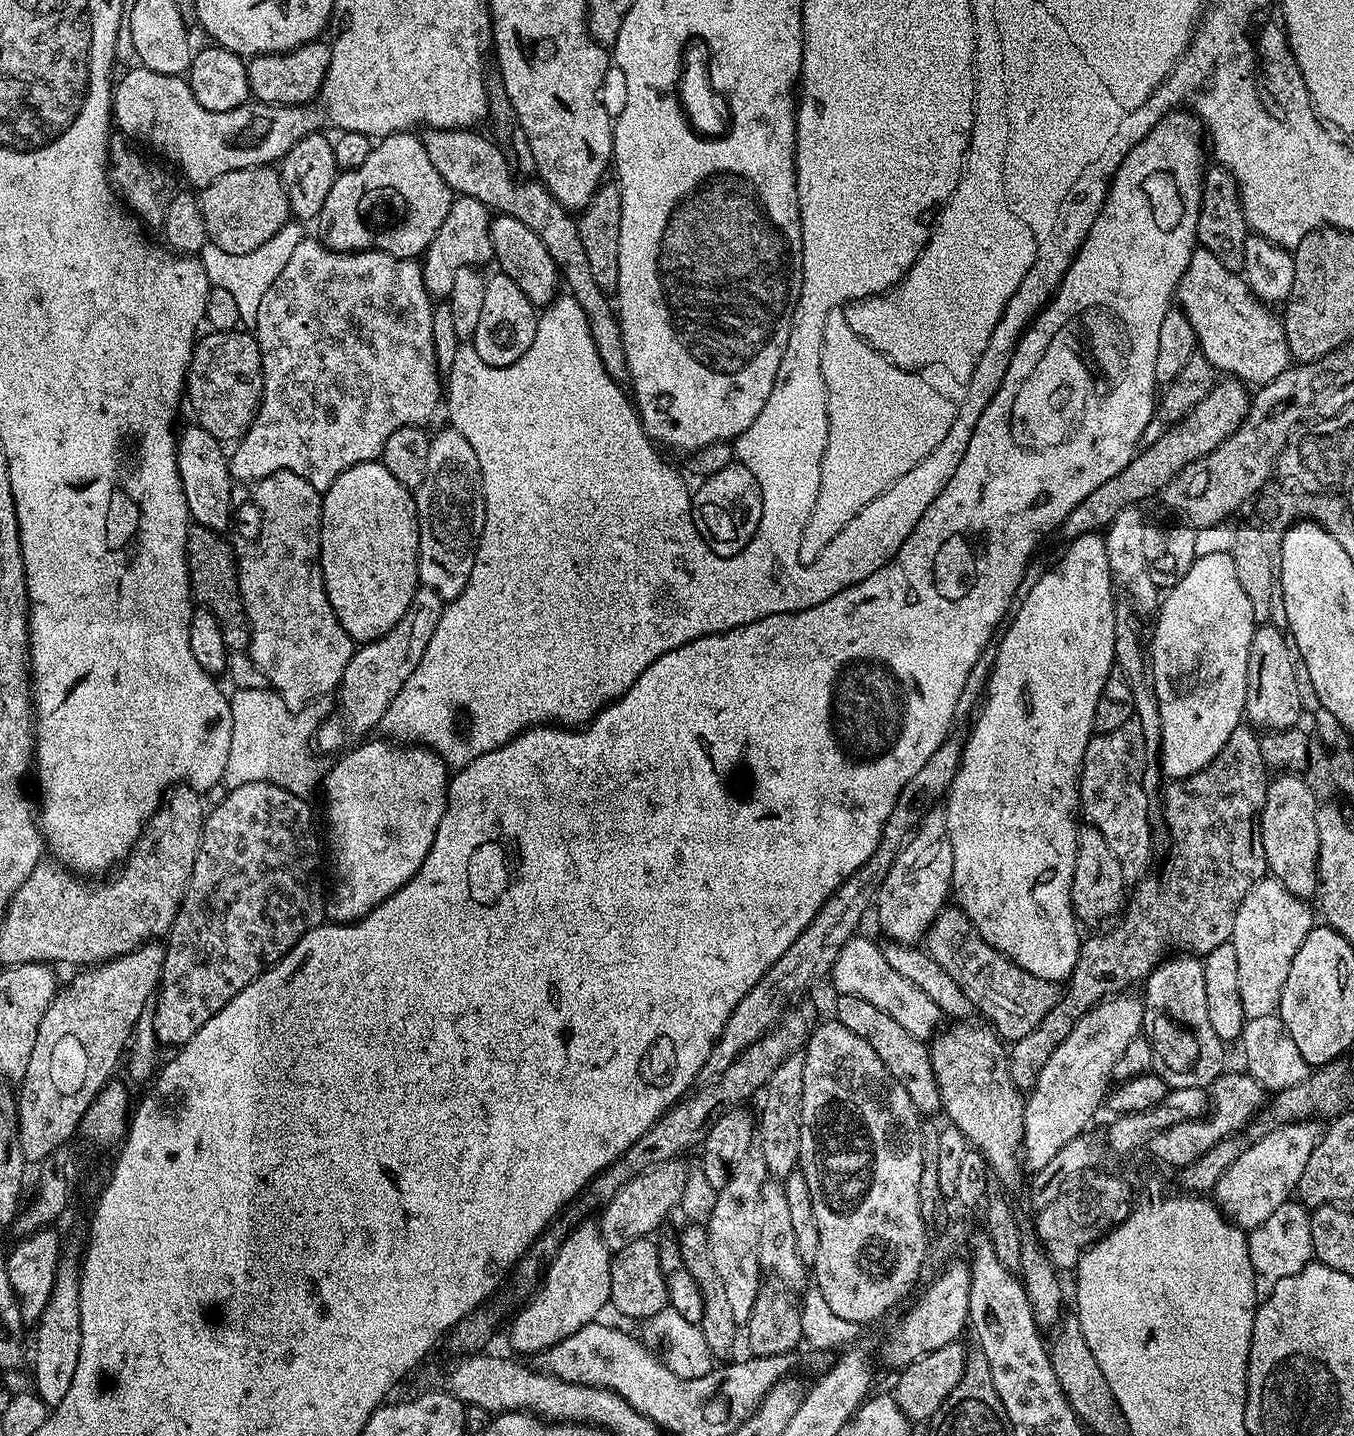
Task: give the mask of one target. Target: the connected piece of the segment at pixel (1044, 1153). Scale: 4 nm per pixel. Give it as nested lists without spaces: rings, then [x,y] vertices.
[[[1125,990],[1101,1000],[1093,1006],[1084,1017],[1062,1038],[1062,1046],[1050,1054],[1050,1062],[1042,1066],[1042,1074],[1038,1074],[1036,1085],[1027,1093],[1024,1101],[1024,1142],[1022,1145],[1022,1164],[1029,1173],[1040,1170],[1061,1150],[1071,1139],[1081,1135],[1087,1124],[1091,1122],[1092,1115],[1105,1103],[1114,1077],[1112,1071],[1122,1058],[1122,1053],[1136,1036],[1141,1035],[1144,1026],[1144,1002],[1135,991]]]

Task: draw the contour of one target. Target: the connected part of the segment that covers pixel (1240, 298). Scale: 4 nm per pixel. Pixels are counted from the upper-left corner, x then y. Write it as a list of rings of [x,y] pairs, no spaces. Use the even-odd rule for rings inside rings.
[[[1196,247],[1190,266],[1186,266],[1186,274],[1182,274],[1178,282],[1174,300],[1194,330],[1199,355],[1205,356],[1216,367],[1217,373],[1238,377],[1252,386],[1261,386],[1277,378],[1293,363],[1283,319],[1277,313],[1275,316],[1272,313],[1275,311],[1252,293],[1243,275],[1226,270],[1210,250]]]

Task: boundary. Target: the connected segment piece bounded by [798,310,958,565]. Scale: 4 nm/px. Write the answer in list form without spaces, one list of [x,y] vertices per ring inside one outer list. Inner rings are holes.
[[[837,310],[831,312],[826,318],[826,326],[822,326],[822,346],[820,347],[820,378],[822,381],[822,386],[826,390],[828,395],[828,441],[824,447],[824,457],[822,458],[822,466],[820,467],[820,481],[818,482],[818,498],[814,502],[814,510],[810,510],[810,522],[806,522],[806,530],[802,530],[802,546],[798,546],[798,554],[800,555],[800,563],[803,565],[813,564],[813,562],[818,558],[818,554],[822,554],[822,550],[826,550],[826,546],[830,546],[830,542],[834,542],[834,538],[838,535],[838,530],[842,530],[842,526],[846,526],[846,522],[850,522],[850,518],[854,518],[858,514],[858,510],[862,510],[862,506],[866,506],[866,502],[874,502],[874,498],[878,498],[878,494],[885,492],[890,486],[894,486],[894,482],[898,482],[898,478],[902,478],[902,474],[907,474],[910,470],[914,470],[914,466],[918,466],[918,462],[922,462],[922,458],[926,458],[929,454],[929,450],[934,449],[938,446],[938,442],[942,442],[942,438],[946,438],[946,434],[950,434],[950,426],[954,426],[956,421],[956,409],[958,407],[957,401],[954,399],[947,400],[942,393],[936,388],[931,388],[926,381],[923,380],[923,375],[917,374],[915,371],[907,370],[904,368],[897,367],[896,364],[888,367],[888,364],[884,363],[878,356],[873,355],[868,348],[864,347],[864,344],[860,343],[860,340],[856,336],[852,336],[852,332],[848,331],[848,327],[845,327],[844,320],[841,320],[843,311]]]

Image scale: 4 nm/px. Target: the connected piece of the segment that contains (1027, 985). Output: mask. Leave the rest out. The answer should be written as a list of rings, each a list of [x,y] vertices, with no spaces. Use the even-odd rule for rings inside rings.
[[[945,906],[936,915],[928,928],[926,951],[950,978],[954,978],[954,982],[958,982],[958,986],[962,986],[973,1009],[979,1013],[981,1010],[1001,1041],[1011,1042],[1030,1034],[1057,1002],[1058,988],[1053,981],[1022,970],[1022,966],[986,943],[959,906]]]

